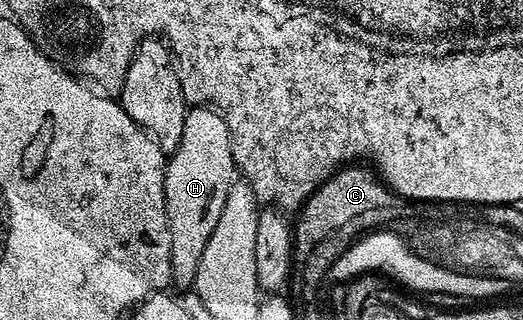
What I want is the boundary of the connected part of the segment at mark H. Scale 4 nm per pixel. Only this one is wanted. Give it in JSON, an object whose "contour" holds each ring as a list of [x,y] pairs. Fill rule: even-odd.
{"contour":[[[212,107],[189,108],[182,127],[182,139],[167,158],[164,171],[164,198],[170,227],[172,285],[180,288],[180,291],[188,291],[195,286],[198,263],[202,263],[202,251],[206,251],[206,243],[210,243],[210,235],[222,215],[222,207],[226,207],[226,195],[230,195],[230,187],[237,177],[234,155],[230,151],[230,135],[223,116]]]}

